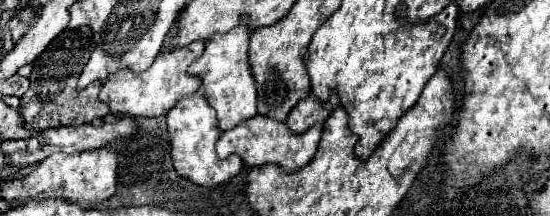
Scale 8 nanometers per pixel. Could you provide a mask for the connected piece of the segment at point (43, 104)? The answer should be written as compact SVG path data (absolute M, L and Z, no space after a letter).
M79 27L71 31L63 31L49 47L35 59L31 71L29 91L21 97L19 113L25 119L27 127L33 131L43 131L57 125L79 125L89 123L93 119L101 119L109 113L109 107L101 103L99 91L101 83L91 83L85 89L77 89L77 79L93 53L93 31L89 27Z

